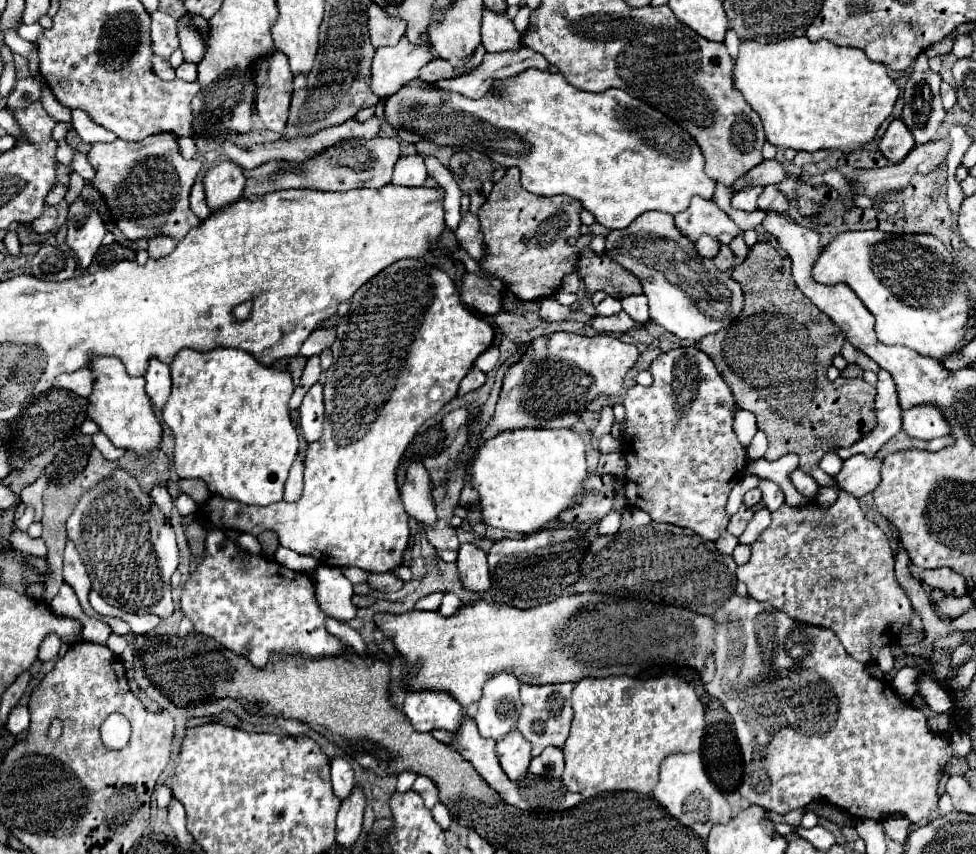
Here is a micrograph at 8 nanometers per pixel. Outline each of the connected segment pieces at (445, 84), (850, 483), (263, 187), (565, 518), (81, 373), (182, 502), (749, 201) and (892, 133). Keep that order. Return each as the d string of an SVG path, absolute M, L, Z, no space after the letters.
M527 46L519 48L517 52L499 52L499 54L487 54L479 68L475 68L469 74L463 74L453 80L439 80L435 82L437 88L463 94L467 98L481 98L485 92L489 92L491 84L495 80L505 80L511 76L517 76L519 72L525 72L527 68L547 70L547 62L541 54L529 50Z
M855 454L843 462L843 468L833 478L839 490L845 490L851 496L861 498L879 486L881 482L879 472L881 472L881 462L877 458Z
M351 138L345 142L335 144L333 148L325 150L321 156L313 160L305 160L299 164L301 172L277 172L275 180L257 182L247 180L243 198L249 198L253 194L267 194L281 188L311 188L311 190L329 190L329 192L347 192L353 188L381 188L391 182L391 174L395 168L395 162L399 160L399 142L395 138Z
M603 474L603 476L591 476L589 486L597 490L595 494L583 496L583 502L579 508L569 508L569 512L561 512L557 518L559 522L569 522L569 524L597 524L613 506L613 496L615 496L615 486L613 486L613 476Z
M81 368L77 372L69 372L69 374L61 374L57 376L57 380L53 382L57 388L63 390L71 390L77 396L89 396L89 392L93 390L93 378L91 378L91 370L89 368Z
M181 493L177 497L175 504L182 516L188 516L197 511L197 504L185 493Z
M761 186L745 188L745 190L741 190L741 192L737 192L737 194L733 196L731 206L745 212L753 212L753 210L757 210L757 198L759 198L761 192L763 192Z
M893 120L891 126L887 128L885 136L879 142L879 150L881 154L889 160L889 162L901 162L909 150L913 150L915 142L913 136L909 132L909 128L903 124L903 120Z

